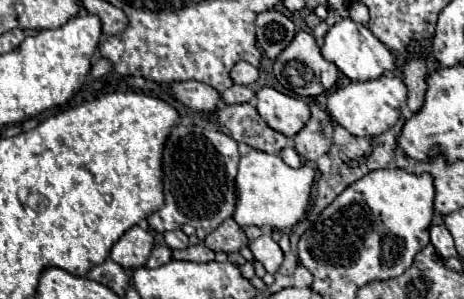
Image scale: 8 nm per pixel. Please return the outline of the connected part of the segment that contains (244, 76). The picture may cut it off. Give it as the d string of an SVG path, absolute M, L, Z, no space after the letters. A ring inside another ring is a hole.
M239 62L231 70L231 78L235 84L253 84L259 78L259 70L247 62Z

